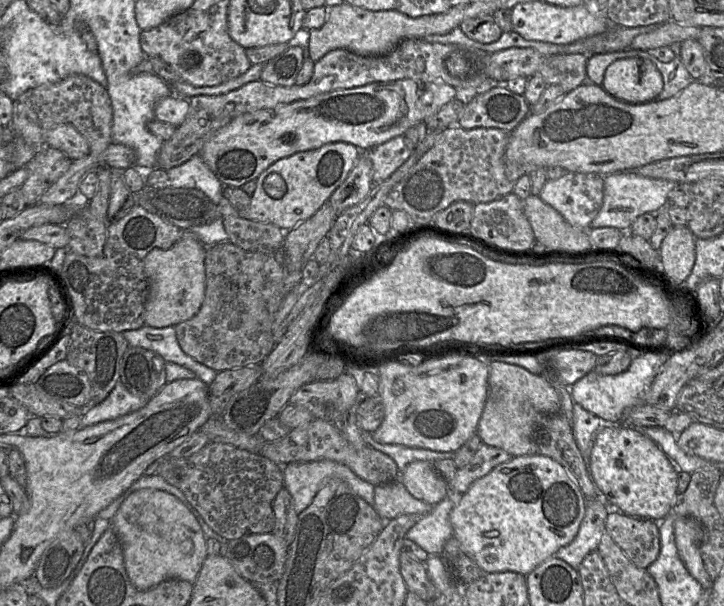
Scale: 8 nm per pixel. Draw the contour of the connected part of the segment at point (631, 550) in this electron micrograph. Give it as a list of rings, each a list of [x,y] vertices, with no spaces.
[[[612,513],[607,516],[605,530],[639,568],[647,569],[660,553],[659,526],[653,520]]]

